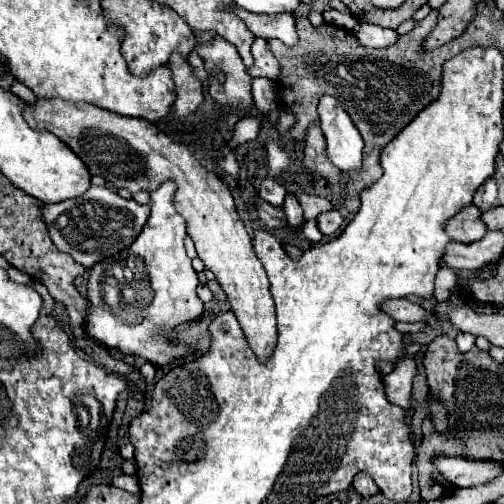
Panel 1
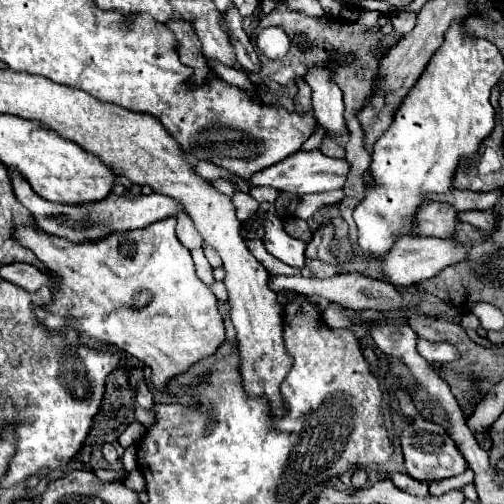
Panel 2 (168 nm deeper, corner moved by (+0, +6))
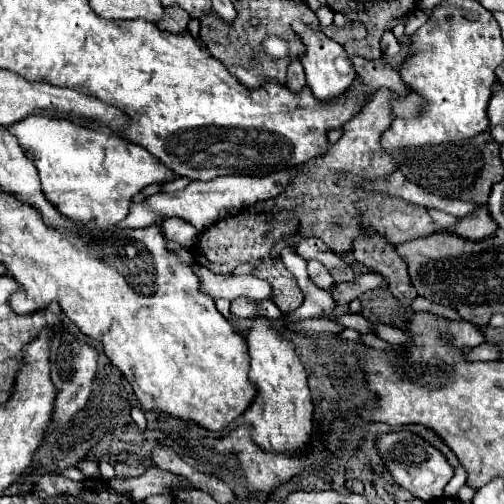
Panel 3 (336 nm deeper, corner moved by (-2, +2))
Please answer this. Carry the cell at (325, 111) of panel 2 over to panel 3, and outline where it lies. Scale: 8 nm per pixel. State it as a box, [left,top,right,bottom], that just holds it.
[296,25,356,101]

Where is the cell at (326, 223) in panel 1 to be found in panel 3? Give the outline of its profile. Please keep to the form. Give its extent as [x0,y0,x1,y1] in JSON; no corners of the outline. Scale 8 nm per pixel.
[308,261,334,289]

